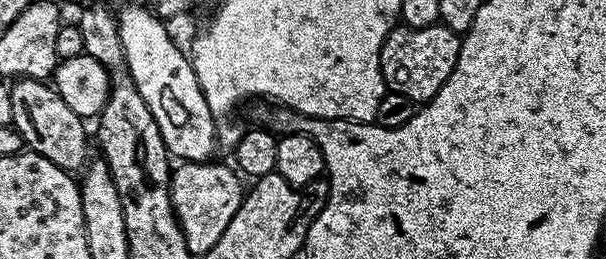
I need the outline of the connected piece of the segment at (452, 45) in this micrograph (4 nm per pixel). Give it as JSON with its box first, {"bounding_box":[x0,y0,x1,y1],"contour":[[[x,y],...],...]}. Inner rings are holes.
{"bounding_box":[380,23,462,103],"contour":[[[439,23],[413,29],[399,24],[386,36],[380,51],[382,78],[386,80],[387,90],[404,95],[415,103],[431,101],[436,91],[444,87],[448,75],[452,75],[461,49],[462,37],[447,25]]]}

